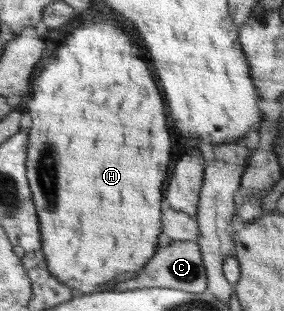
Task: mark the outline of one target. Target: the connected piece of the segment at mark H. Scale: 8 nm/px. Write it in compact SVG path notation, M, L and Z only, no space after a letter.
M96 17L94 22L94 25L80 24L80 27L74 29L70 35L66 37L64 42L60 42L60 45L57 47L58 50L54 51L52 56L48 58L48 63L44 64L44 68L42 68L40 74L34 77L34 81L31 82L31 99L28 103L28 114L30 114L32 118L32 128L30 128L30 132L26 130L28 136L30 136L30 146L27 148L28 158L25 164L26 176L32 193L32 200L36 209L36 214L38 214L37 217L42 243L41 249L44 253L44 258L46 259L47 269L58 282L69 286L72 291L82 295L96 292L106 292L106 290L114 290L114 288L110 288L110 286L114 286L116 282L124 282L124 280L134 278L134 276L136 276L144 268L144 266L148 264L150 258L154 256L154 253L158 249L158 236L162 234L162 225L160 220L160 216L162 216L160 206L164 204L164 200L162 200L162 186L164 186L164 180L166 180L166 176L168 176L168 164L170 164L170 160L172 160L172 142L170 142L170 132L168 132L168 128L166 128L166 110L164 110L164 98L162 98L162 96L160 96L160 92L158 92L158 86L156 86L154 74L152 74L152 70L150 70L148 62L144 60L144 54L142 54L142 50L140 50L140 44L134 40L134 34L132 34L132 32L128 32L128 30L124 28L124 24L122 24L122 22L118 22L118 20L112 19L110 22L108 22L108 24L102 24L102 22L104 22L104 17Z

